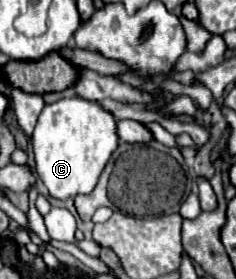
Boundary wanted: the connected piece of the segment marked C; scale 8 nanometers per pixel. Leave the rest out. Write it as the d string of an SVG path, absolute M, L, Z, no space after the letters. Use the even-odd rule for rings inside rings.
M62 98L44 106L32 134L36 176L50 198L68 200L78 194L90 194L118 146L116 120L98 102L84 98Z

